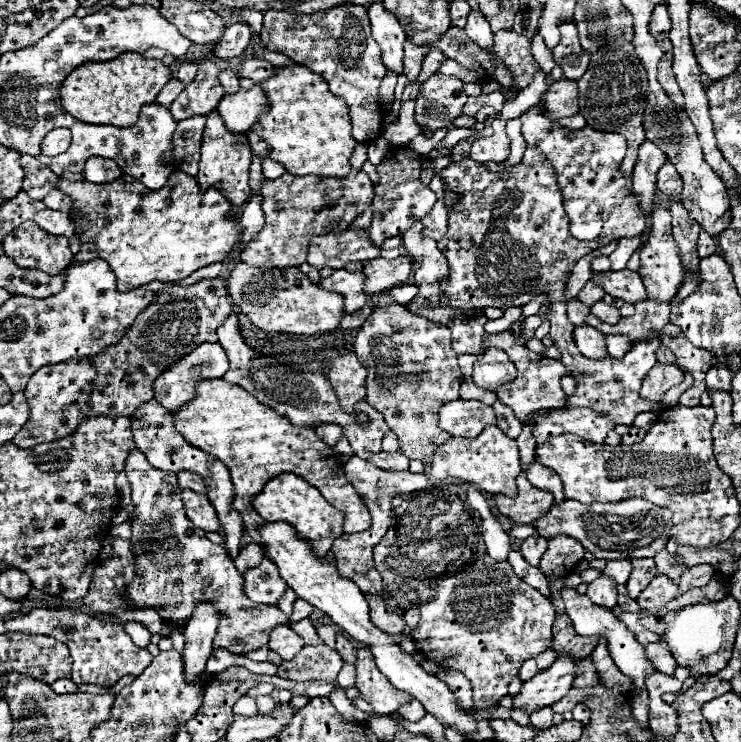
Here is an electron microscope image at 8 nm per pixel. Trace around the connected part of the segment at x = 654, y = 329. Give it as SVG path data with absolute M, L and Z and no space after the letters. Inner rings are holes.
M643 300L634 304L635 314L629 318L621 318L617 326L607 326L593 314L589 314L587 322L589 326L595 326L603 334L627 334L633 342L643 340L649 334L657 334L665 328L669 322L669 304L667 302L655 302L655 300Z

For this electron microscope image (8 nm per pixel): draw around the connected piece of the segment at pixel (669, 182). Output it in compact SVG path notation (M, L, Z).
M667 162L665 166L661 166L661 170L657 174L657 190L663 192L669 198L677 198L681 194L683 182L681 182L681 178L675 172L675 166L671 162Z

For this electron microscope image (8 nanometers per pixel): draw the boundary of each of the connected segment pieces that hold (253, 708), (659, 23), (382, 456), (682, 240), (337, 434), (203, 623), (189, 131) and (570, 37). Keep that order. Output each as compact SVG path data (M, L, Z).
M243 696L235 706L233 706L233 712L235 714L241 714L241 716L257 716L257 704L253 698L249 696Z
M661 4L661 6L655 6L655 12L651 16L651 26L649 26L649 32L653 36L661 34L661 32L669 32L671 30L671 20L669 20L669 14L667 14L667 6Z
M379 452L375 456L369 458L369 462L377 468L383 468L383 470L389 470L389 472L401 472L401 470L407 470L409 468L409 458L405 458L403 454L387 454L387 452Z
M679 200L669 204L669 212L673 216L673 238L675 238L677 246L681 248L681 260L683 260L683 266L687 270L685 280L679 288L679 298L685 298L699 288L699 280L697 280L697 272L699 272L697 238L699 238L701 226L695 220L691 220L689 212L683 208L683 204Z
M323 424L323 426L319 426L319 428L315 428L315 432L317 432L317 436L325 442L325 444L329 444L331 448L337 444L337 440L343 436L343 430L339 428L339 426L335 426L335 424Z
M201 602L197 604L193 618L185 626L185 650L183 650L183 664L185 664L185 680L191 682L205 672L205 662L211 656L213 638L219 626L219 616L213 604Z
M191 116L177 124L175 136L171 140L173 160L179 170L189 176L197 176L199 170L199 148L205 128L205 116Z
M573 22L559 24L559 30L561 30L561 42L553 50L553 58L563 68L565 78L579 80L587 70L589 54L583 52L583 48L579 44L577 28Z

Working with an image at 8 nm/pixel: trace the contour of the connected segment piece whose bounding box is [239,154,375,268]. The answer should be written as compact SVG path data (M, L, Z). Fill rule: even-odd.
M253 154L253 160L251 160L251 170L249 170L249 186L253 190L253 194L259 194L263 198L261 202L261 208L263 208L263 214L265 214L265 228L241 250L241 262L247 262L247 264L275 264L279 268L291 268L291 266L301 266L305 262L305 256L307 256L307 246L309 246L309 238L311 236L323 236L327 232L343 232L347 230L349 222L359 216L365 208L371 206L373 202L373 184L369 180L369 176L363 172L363 170L351 170L351 174L347 174L345 178L341 180L323 180L321 176L301 176L301 194L291 194L291 184L297 184L299 182L299 176L293 176L289 174L289 178L285 178L285 186L279 186L277 180L267 180L263 178L261 174L261 158Z

